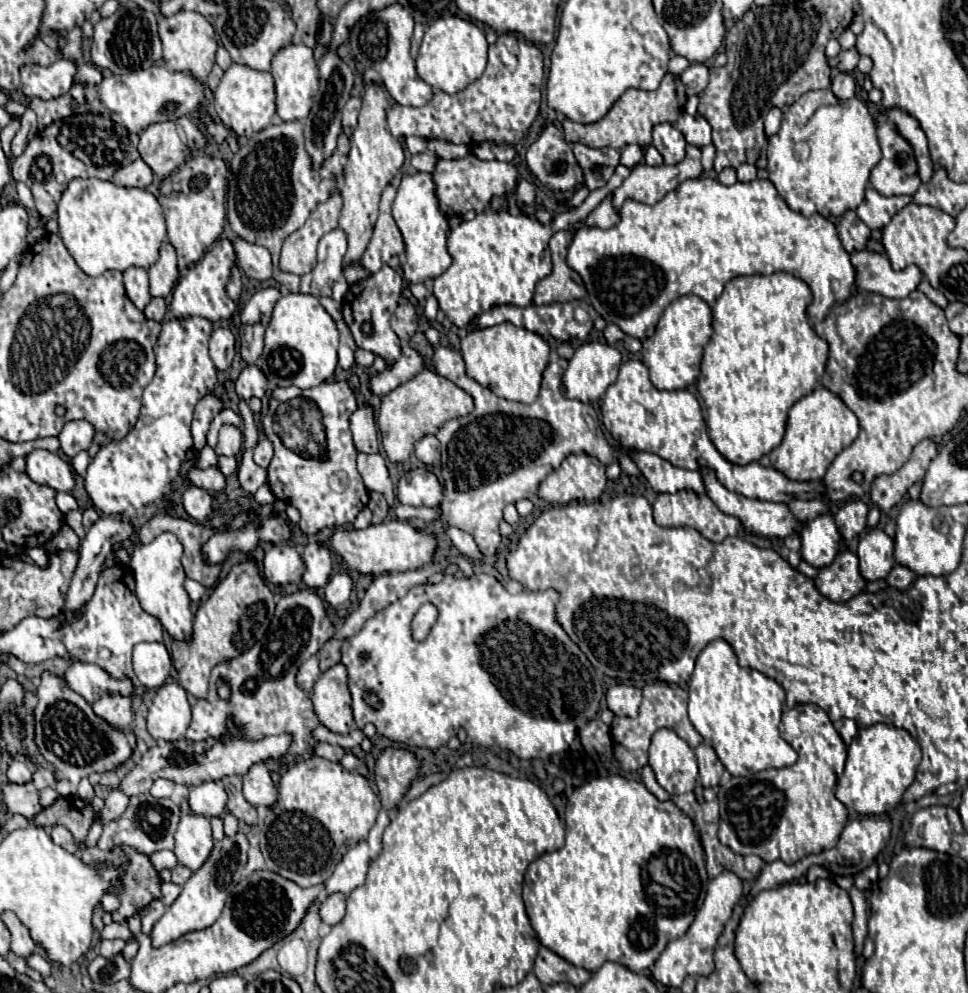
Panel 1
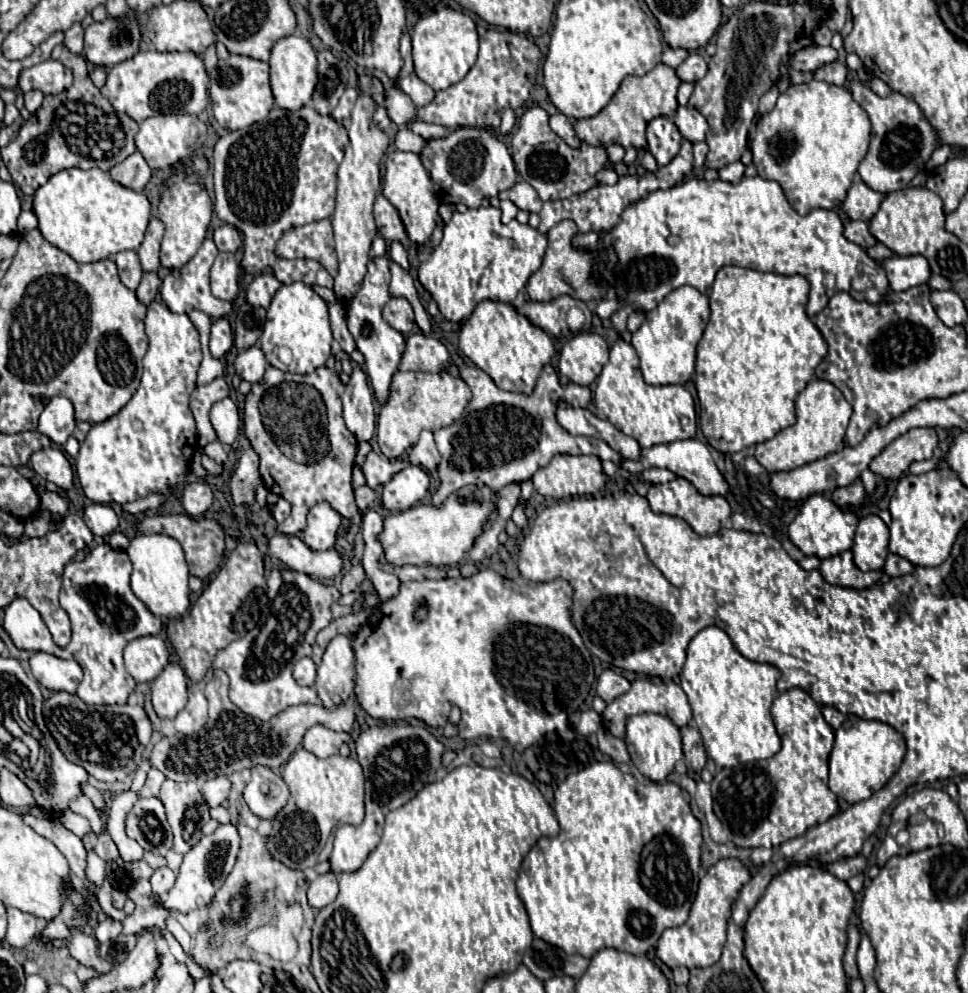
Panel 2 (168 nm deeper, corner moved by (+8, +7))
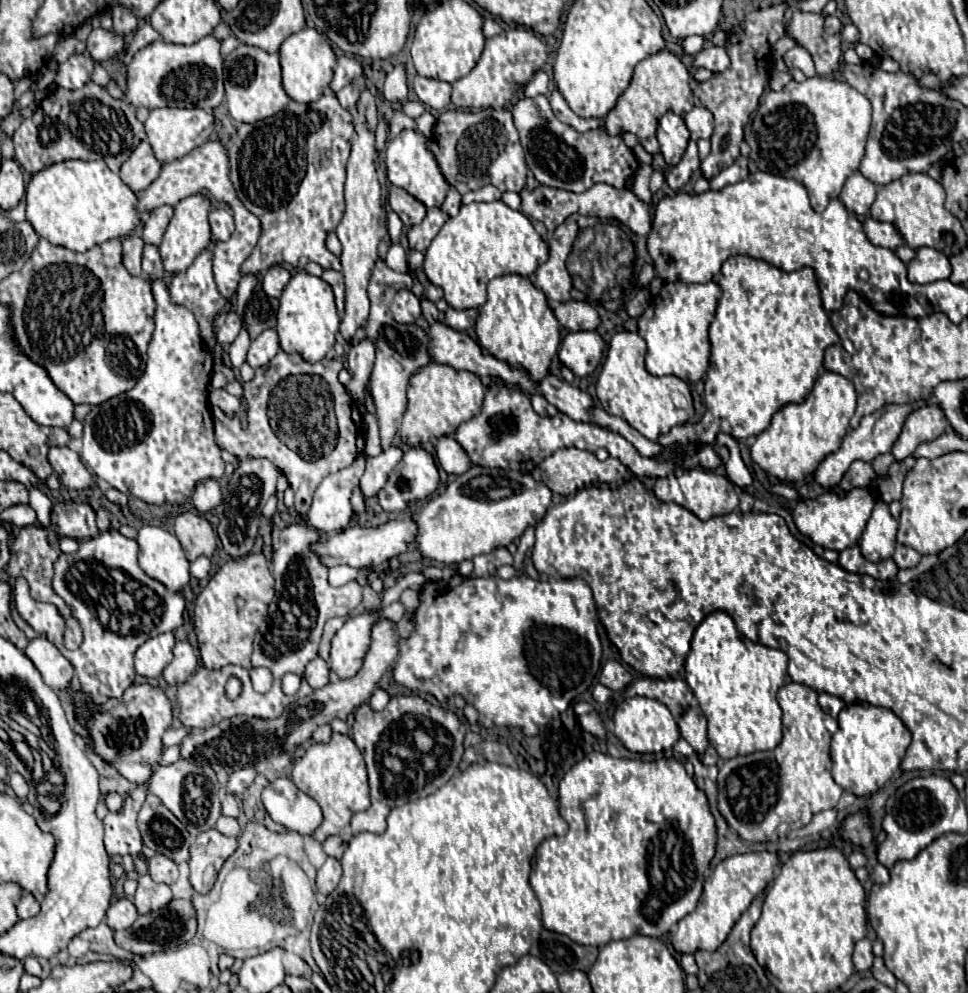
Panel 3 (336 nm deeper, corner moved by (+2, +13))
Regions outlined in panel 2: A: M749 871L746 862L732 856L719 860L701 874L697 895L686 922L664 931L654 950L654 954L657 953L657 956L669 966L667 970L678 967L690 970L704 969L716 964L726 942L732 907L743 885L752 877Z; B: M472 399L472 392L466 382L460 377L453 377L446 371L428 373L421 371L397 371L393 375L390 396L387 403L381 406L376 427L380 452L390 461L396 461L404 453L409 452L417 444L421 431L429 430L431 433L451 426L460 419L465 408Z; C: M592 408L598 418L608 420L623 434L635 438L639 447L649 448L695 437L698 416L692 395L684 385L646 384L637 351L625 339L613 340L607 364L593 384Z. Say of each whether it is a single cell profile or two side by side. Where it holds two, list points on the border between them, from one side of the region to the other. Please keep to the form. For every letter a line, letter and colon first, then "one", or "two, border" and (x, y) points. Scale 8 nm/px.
A: one
B: one
C: one

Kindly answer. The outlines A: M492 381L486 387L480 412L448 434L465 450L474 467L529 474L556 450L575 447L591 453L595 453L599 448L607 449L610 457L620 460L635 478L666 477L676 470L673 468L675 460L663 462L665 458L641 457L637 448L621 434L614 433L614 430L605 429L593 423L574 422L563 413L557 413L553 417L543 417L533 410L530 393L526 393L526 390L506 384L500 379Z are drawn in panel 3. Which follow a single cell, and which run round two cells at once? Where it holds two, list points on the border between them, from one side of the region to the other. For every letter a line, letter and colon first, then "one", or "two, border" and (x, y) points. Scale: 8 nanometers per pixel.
A: one

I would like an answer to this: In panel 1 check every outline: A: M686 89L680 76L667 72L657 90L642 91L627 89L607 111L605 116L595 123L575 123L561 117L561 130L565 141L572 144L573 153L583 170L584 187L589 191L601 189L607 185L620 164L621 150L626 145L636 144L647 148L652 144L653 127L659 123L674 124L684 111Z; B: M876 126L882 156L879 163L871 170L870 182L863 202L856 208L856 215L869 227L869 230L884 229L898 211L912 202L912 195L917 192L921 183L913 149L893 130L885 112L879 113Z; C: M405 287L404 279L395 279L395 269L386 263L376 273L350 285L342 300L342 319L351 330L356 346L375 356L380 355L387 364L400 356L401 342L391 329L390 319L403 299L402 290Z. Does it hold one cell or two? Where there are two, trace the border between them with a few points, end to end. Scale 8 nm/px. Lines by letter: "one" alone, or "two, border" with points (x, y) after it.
A: two, border (572, 144), (574, 142), (581, 142), (587, 146), (609, 146), (620, 150)
B: two, border (869, 185), (873, 186), (881, 194), (905, 194), (911, 196)
C: one

